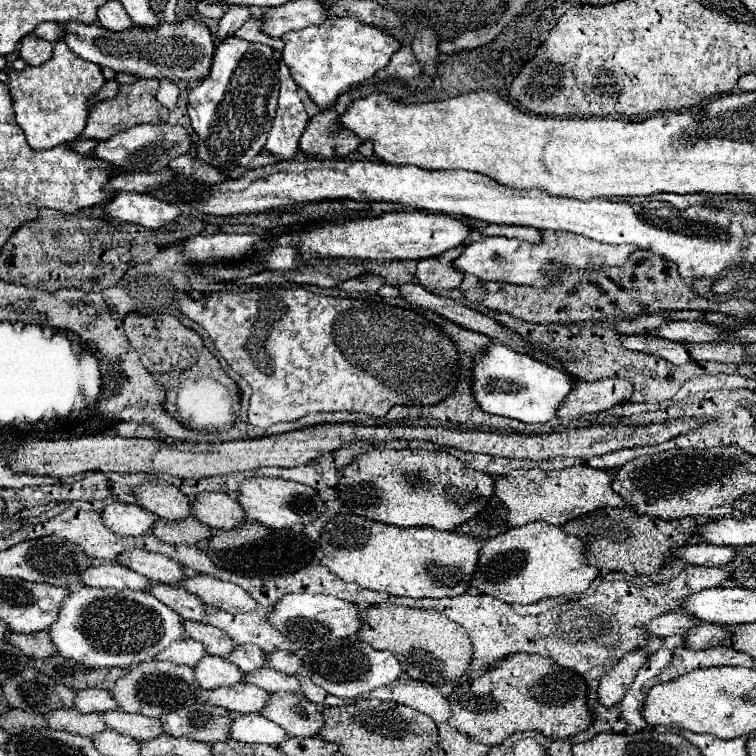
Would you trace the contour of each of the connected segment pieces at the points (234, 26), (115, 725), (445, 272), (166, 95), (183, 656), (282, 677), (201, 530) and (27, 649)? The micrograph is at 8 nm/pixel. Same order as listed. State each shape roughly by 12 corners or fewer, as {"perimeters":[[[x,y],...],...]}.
{"perimeters":[[[228,6],[218,38],[232,36],[252,16],[250,6]],[[118,710],[102,712],[106,726],[136,740],[164,734],[160,720]],[[432,256],[418,262],[426,288],[458,288],[464,274]],[[162,80],[158,100],[168,110],[176,106],[178,86]],[[192,638],[176,640],[156,658],[196,666],[204,646]],[[272,668],[244,674],[266,692],[300,692],[294,676]],[[194,516],[158,518],[150,532],[170,544],[198,544],[212,530]],[[8,632],[22,654],[46,658],[56,652],[48,632]]]}

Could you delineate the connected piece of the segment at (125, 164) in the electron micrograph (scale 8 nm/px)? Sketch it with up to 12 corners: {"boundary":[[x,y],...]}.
{"boundary":[[140,124],[100,142],[112,177],[188,154],[180,124]]}

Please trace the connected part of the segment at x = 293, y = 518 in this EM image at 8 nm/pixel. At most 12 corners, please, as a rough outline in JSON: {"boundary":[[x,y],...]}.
{"boundary":[[252,476],[238,488],[248,520],[308,524],[324,512],[316,490]]}

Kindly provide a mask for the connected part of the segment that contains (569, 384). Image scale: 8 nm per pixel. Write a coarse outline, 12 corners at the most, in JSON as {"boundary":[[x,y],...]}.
{"boundary":[[494,342],[472,378],[484,412],[554,420],[576,380]]}

